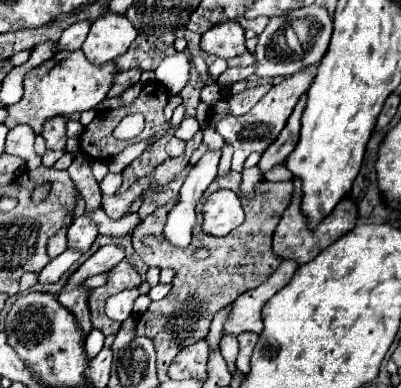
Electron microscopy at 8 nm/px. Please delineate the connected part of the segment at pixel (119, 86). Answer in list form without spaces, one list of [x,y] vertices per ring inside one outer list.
[[[126,70],[126,72],[118,72],[118,74],[116,74],[116,80],[114,80],[114,86],[112,86],[112,90],[108,92],[108,98],[120,96],[126,88],[134,86],[134,84],[140,80],[140,74],[142,74],[142,70]]]

